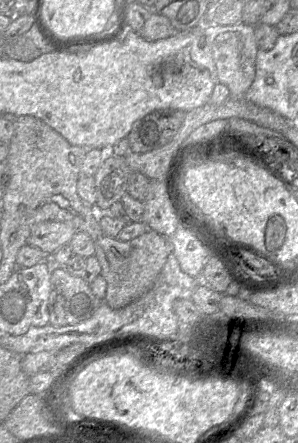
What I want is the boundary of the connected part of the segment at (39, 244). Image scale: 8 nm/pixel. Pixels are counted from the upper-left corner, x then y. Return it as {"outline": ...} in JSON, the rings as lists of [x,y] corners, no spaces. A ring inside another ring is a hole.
{"outline":[[[43,221],[33,226],[27,244],[39,248],[46,255],[53,255],[61,246],[68,244],[76,232],[68,223]]]}

